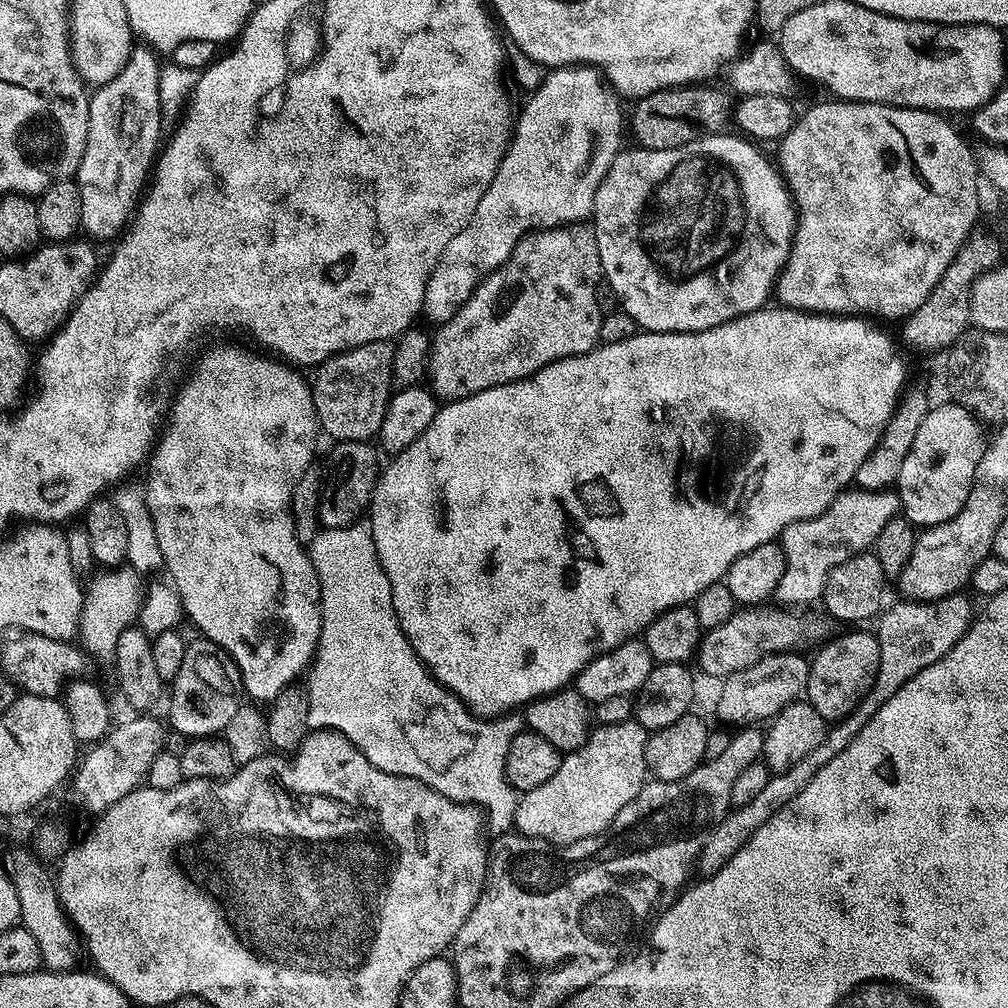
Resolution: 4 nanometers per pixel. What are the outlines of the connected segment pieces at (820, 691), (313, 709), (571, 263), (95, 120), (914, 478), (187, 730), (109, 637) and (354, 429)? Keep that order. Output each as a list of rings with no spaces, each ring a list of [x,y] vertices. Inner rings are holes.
[[[871,631],[852,632],[837,641],[835,638],[831,639],[816,654],[816,657],[811,657],[808,665],[807,703],[812,704],[826,722],[844,721],[876,682],[880,643]]]
[[[367,523],[321,530],[306,551],[318,574],[322,618],[316,655],[306,672],[309,729],[341,732],[378,770],[421,780],[458,804],[475,804],[486,813],[486,828],[493,837],[511,833],[516,822],[518,793],[510,786],[504,771],[510,742],[525,731],[523,719],[512,714],[503,718],[474,716],[453,692],[432,677],[400,629],[392,605],[390,578],[382,570]]]
[[[587,223],[563,224],[561,228],[541,228],[534,232],[529,232],[523,236],[516,244],[516,249],[510,254],[510,258],[502,267],[500,274],[493,272],[480,282],[472,292],[472,297],[466,301],[445,324],[439,325],[435,329],[436,337],[431,337],[430,351],[428,354],[428,366],[426,369],[427,379],[432,379],[430,391],[437,401],[451,402],[461,400],[467,396],[478,394],[482,390],[490,390],[494,386],[509,384],[515,380],[525,380],[526,377],[534,375],[538,370],[558,362],[562,358],[571,356],[581,356],[591,352],[593,348],[600,344],[600,318],[601,313],[598,310],[598,298],[596,297],[596,285],[602,279],[600,270],[600,259],[598,258],[598,242],[596,241],[595,231]]]
[[[133,47],[123,70],[91,93],[86,150],[74,179],[82,194],[80,226],[83,235],[93,236],[88,237],[93,241],[112,240],[129,227],[130,217],[137,211],[138,201],[149,183],[162,133],[158,98],[162,64],[156,59],[153,49]]]
[[[947,403],[929,407],[895,483],[904,519],[921,529],[953,520],[958,510],[962,510],[986,447],[981,421],[962,405]]]
[[[196,638],[188,644],[181,669],[171,683],[166,718],[173,731],[189,738],[219,735],[240,709],[243,698],[243,680],[231,656],[211,640]]]
[[[112,566],[98,572],[88,580],[93,579],[83,589],[84,605],[80,611],[78,640],[89,657],[97,656],[98,659],[104,660],[107,656],[108,659],[115,657],[118,638],[123,631],[137,623],[146,584],[145,581],[140,581],[143,580],[141,573],[127,566]]]
[[[391,340],[370,342],[366,346],[351,348],[345,352],[337,352],[329,360],[323,360],[315,369],[316,377],[311,377],[312,401],[316,411],[319,427],[336,442],[341,440],[371,441],[382,426],[382,418],[386,414],[386,406],[394,391],[392,383],[392,367],[394,366],[394,344]]]

